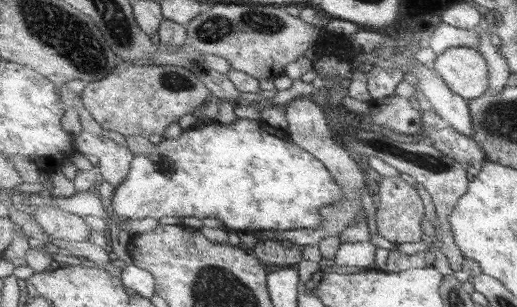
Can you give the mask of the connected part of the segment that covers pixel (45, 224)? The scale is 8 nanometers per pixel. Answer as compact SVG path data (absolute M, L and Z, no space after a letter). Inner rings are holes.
M52 206L34 208L34 219L50 236L68 238L72 242L88 240L92 232L84 217Z

